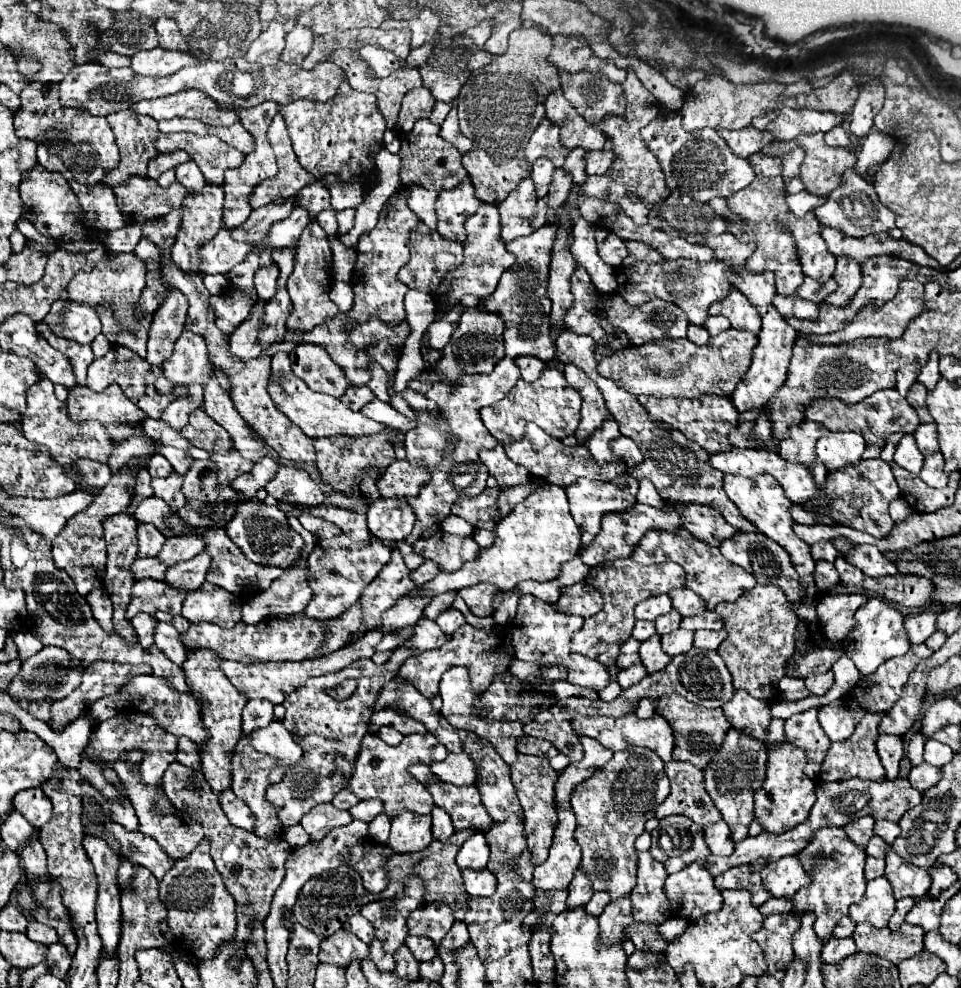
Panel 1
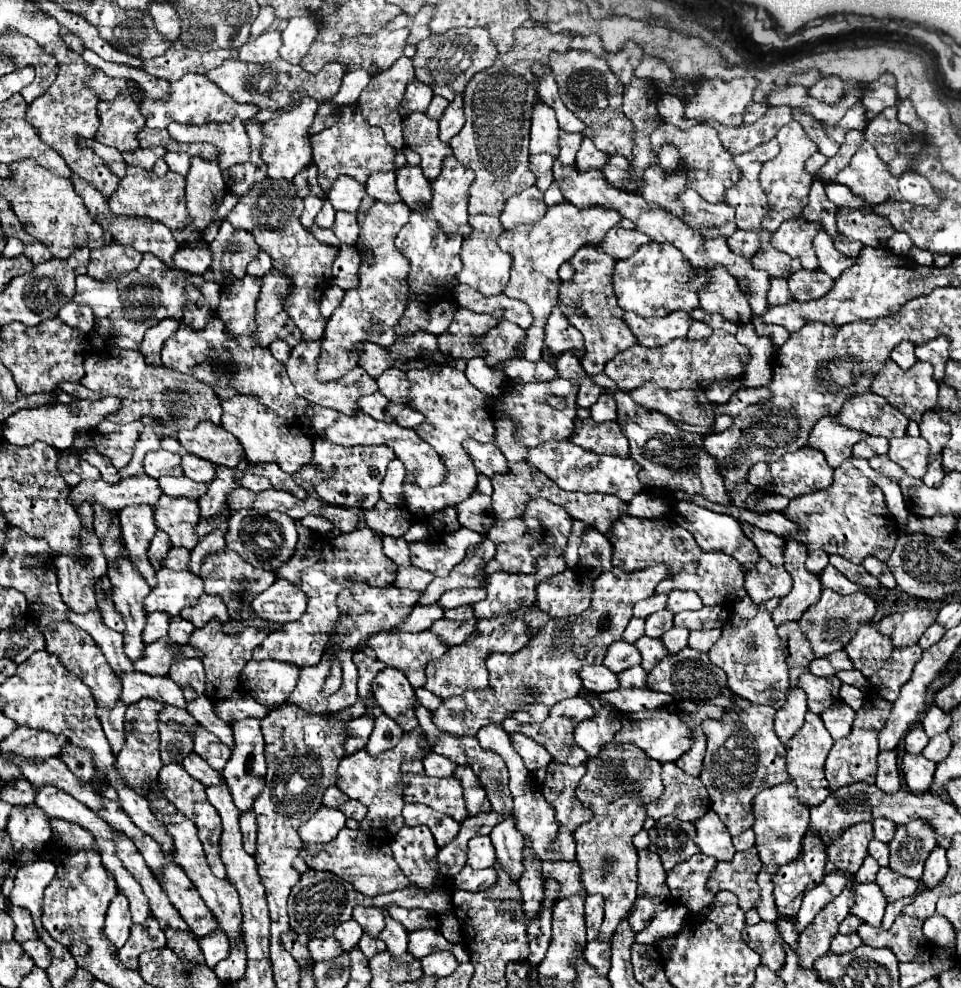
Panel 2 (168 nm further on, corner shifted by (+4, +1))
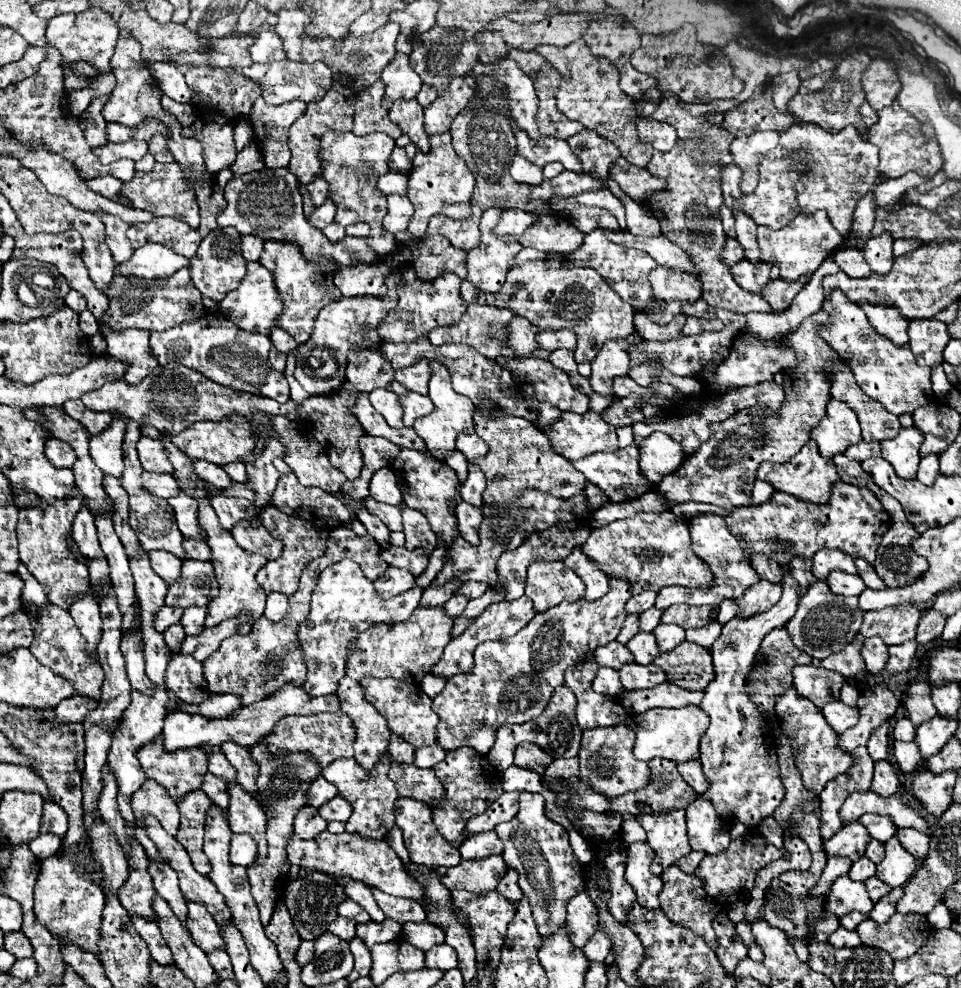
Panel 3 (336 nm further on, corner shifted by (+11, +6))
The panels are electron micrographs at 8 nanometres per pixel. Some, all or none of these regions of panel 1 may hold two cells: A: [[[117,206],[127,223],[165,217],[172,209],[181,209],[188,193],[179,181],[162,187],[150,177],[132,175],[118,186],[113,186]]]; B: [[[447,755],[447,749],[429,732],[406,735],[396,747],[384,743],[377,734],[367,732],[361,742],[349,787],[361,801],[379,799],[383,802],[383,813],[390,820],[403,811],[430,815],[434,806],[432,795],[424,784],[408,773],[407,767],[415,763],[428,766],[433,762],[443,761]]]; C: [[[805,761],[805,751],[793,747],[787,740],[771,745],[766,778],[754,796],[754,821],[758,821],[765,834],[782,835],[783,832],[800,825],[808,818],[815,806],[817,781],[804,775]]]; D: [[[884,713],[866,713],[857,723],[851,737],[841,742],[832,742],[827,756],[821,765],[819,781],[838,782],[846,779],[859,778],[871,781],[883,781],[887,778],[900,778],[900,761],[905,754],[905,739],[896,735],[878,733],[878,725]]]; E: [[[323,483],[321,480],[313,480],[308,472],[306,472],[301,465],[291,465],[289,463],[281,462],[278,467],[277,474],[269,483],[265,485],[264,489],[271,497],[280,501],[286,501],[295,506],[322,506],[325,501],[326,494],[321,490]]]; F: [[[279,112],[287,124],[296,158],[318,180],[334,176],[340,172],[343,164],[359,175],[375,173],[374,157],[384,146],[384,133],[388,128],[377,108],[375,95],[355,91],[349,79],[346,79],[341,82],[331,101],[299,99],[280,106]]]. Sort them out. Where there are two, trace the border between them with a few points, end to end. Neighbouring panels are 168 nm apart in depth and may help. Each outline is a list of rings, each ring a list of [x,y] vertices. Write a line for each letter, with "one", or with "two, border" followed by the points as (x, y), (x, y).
A: one
B: one
C: one
D: two, border (879, 733), (875, 740), (875, 746), (885, 772), (885, 777)
E: one
F: one

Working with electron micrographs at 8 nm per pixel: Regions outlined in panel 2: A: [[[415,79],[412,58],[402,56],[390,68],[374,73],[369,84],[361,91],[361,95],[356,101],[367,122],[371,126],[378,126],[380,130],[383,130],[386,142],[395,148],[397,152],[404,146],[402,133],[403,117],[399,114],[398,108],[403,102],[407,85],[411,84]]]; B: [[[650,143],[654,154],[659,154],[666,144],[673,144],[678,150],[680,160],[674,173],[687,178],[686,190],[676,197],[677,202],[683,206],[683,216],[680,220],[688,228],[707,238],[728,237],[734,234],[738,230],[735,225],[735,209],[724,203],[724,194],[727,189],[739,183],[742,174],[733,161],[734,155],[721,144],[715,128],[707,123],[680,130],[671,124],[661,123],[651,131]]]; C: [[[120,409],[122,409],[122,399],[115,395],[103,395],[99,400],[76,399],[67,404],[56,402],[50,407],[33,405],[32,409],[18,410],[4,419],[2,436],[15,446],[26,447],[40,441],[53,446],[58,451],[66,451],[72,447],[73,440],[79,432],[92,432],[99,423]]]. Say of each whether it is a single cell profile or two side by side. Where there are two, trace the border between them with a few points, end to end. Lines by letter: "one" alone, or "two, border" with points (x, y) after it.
A: one
B: two, border (686, 188), (694, 189), (710, 203), (723, 203)
C: one

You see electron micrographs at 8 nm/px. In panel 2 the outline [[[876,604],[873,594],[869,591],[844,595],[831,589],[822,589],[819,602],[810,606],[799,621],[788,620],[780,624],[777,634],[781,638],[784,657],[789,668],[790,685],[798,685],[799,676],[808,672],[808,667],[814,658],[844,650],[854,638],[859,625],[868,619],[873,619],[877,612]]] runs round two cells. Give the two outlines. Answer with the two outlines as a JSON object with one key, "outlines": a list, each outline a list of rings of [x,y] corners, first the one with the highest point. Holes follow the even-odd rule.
{"outlines":[[[[822,589],[821,599],[814,606],[810,606],[798,621],[801,630],[811,643],[816,657],[823,657],[844,650],[844,647],[854,638],[862,622],[873,619],[877,612],[877,602],[873,594],[856,592],[852,594],[838,594],[831,589]]],[[[788,620],[780,624],[777,634],[781,638],[784,657],[789,668],[790,685],[798,685],[799,676],[808,672],[810,663],[816,658],[811,643],[797,620]]]]}

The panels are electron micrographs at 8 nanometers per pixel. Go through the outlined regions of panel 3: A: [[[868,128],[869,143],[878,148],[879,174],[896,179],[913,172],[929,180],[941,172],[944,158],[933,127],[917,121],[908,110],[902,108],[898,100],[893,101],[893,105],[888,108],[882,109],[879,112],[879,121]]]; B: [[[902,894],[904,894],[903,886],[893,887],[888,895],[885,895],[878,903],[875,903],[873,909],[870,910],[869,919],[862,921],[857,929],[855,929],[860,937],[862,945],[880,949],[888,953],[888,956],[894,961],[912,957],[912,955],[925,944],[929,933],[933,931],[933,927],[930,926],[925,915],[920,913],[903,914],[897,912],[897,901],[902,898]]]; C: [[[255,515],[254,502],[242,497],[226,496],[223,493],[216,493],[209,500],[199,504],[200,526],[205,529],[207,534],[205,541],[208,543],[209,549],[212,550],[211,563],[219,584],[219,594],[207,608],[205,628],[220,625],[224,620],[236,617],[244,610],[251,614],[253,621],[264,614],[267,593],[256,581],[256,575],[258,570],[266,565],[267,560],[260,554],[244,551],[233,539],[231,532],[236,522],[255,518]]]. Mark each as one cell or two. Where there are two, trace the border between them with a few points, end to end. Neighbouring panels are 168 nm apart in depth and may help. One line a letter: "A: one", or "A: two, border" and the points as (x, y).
A: one
B: two, border (896, 911), (886, 922), (878, 923), (869, 918)
C: two, border (209, 499), (219, 524), (230, 531)

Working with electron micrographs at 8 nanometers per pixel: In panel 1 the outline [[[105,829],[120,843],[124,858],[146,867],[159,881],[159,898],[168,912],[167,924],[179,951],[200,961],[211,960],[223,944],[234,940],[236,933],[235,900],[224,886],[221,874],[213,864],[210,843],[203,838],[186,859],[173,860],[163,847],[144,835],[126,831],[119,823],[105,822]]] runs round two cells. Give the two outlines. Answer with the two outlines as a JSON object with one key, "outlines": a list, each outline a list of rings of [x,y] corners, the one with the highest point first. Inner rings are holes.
{"outlines":[[[[113,821],[105,822],[105,829],[112,834],[116,842],[120,843],[120,852],[124,858],[141,867],[146,867],[158,881],[163,879],[174,864],[174,860],[155,839],[150,839],[139,830],[126,831],[119,823],[113,823]]],[[[203,838],[186,859],[174,860],[169,872],[159,881],[159,898],[167,909],[167,924],[179,951],[200,961],[211,960],[223,944],[234,940],[235,900],[215,869],[207,838]]]]}

